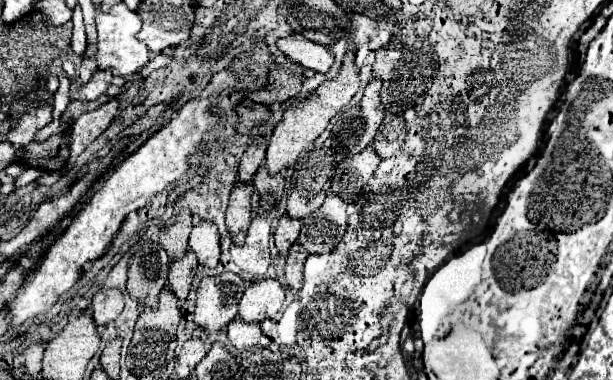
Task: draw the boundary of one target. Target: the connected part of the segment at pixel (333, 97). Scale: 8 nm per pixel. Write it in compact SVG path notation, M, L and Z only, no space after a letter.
M350 42L338 76L332 78L332 80L322 82L314 90L316 98L304 98L298 106L290 106L284 112L282 120L278 122L278 126L276 126L276 130L274 130L272 138L270 138L268 150L266 150L266 168L268 168L270 174L278 174L284 166L290 166L292 162L296 162L296 158L300 156L300 152L306 150L306 146L312 144L322 134L322 130L326 128L326 124L330 122L330 118L336 112L340 112L350 102L350 98L358 92L360 78L358 78L358 68L356 68L356 60L354 58L356 58L356 50L354 50L354 44Z

